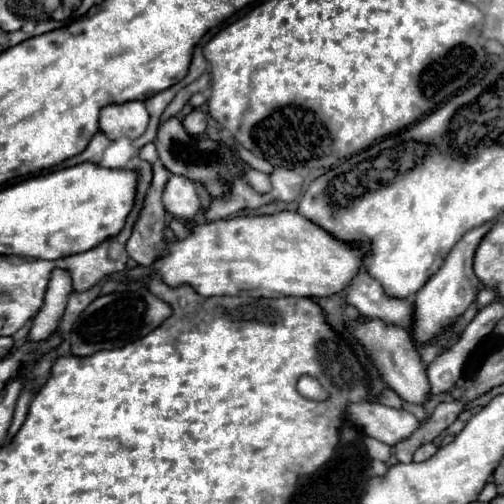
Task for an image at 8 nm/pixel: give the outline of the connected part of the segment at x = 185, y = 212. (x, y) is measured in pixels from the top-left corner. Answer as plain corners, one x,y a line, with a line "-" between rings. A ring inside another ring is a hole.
183,176
169,178
163,192
163,204
171,216
187,222
193,222
195,216
203,210
195,184
191,180
185,180

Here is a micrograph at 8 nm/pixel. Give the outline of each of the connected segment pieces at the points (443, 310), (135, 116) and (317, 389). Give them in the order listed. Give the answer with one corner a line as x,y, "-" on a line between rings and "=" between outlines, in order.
493,222
481,224
473,230
469,230
459,242
457,246
449,252
449,256
445,258
443,266
427,280
427,284
415,294
415,324
413,324
413,332
411,332
411,340
415,344
425,344
429,342
433,336
437,336
445,326
457,322
457,318
469,308
469,304
475,300
481,282
473,272
473,256
475,250
479,246
479,242
483,240
483,236
493,228
=
125,102
125,104
111,104
101,110
99,122
103,122
103,132
109,140
117,140
121,136
139,138
147,124
149,114
143,102
=
303,376
299,380
299,384
297,384
297,390
305,398
311,398
311,400
325,400
325,396
327,396
327,392
321,388
321,384
315,378
311,378
311,376

